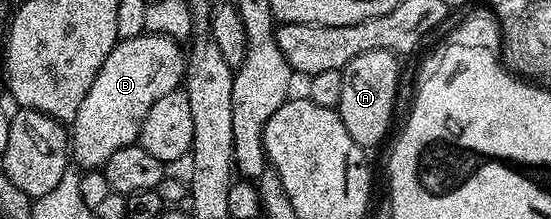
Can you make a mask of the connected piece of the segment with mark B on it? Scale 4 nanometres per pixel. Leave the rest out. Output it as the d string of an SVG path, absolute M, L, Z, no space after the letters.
M145 34L120 40L102 62L90 94L82 98L82 106L70 122L71 159L77 160L81 169L100 170L114 150L137 143L150 106L181 87L185 59L185 49L168 36Z

